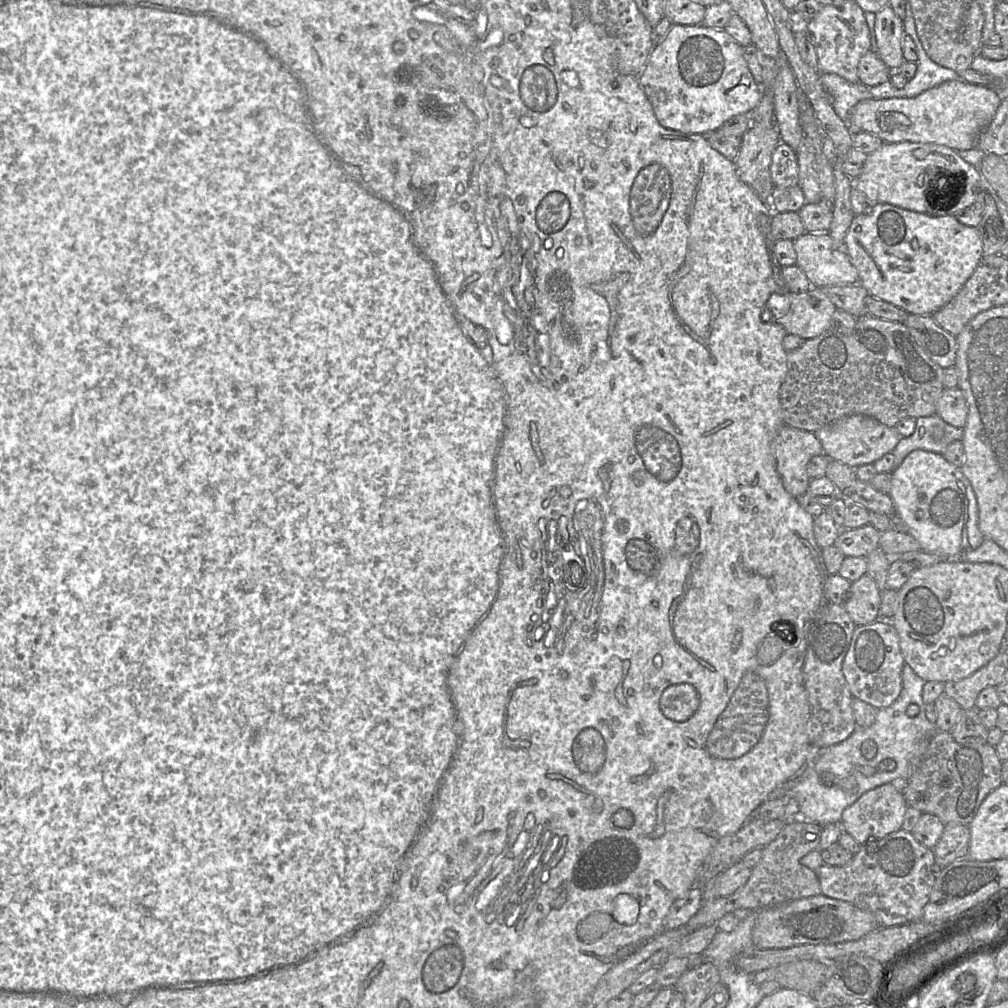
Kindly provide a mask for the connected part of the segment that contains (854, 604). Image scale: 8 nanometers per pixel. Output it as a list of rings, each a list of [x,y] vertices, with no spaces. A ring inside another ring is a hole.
[[[868,574],[852,582],[849,596],[843,603],[856,626],[863,626],[880,618],[882,592]]]

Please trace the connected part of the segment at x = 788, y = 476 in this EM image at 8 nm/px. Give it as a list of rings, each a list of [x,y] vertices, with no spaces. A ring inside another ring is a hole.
[[[783,424],[773,443],[773,454],[785,490],[796,499],[802,497],[811,480],[807,465],[812,457],[823,454],[820,440],[812,432]]]

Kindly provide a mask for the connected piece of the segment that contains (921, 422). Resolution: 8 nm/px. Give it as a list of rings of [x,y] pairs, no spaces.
[[[936,414],[929,417],[919,417],[916,419],[913,434],[903,437],[892,451],[895,457],[894,469],[898,468],[906,456],[914,450],[943,455],[950,443],[962,440],[962,438],[963,429],[946,423]]]

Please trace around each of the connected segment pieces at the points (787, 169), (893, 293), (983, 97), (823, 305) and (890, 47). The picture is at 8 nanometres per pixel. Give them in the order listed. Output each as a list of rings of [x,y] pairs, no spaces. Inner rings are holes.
[[[786,143],[775,148],[770,164],[770,176],[775,187],[798,186],[798,163],[796,152]]]
[[[885,203],[870,204],[864,213],[854,216],[843,248],[857,269],[858,283],[869,295],[917,315],[933,315],[950,302],[983,257],[983,243],[977,227],[966,226],[952,215],[932,216]]]
[[[964,80],[946,81],[913,98],[869,98],[856,104],[849,113],[852,131],[876,135],[883,143],[932,143],[954,151],[977,147],[978,138],[990,124],[1001,103],[994,89]]]
[[[816,287],[802,293],[777,291],[768,299],[766,308],[770,321],[804,340],[815,338],[830,329],[837,309],[825,292]]]
[[[889,4],[875,14],[877,54],[891,71],[895,71],[905,62],[901,48],[903,22]]]

